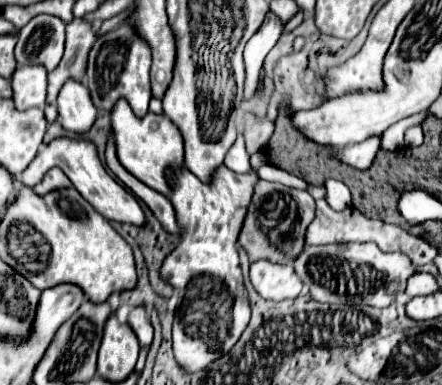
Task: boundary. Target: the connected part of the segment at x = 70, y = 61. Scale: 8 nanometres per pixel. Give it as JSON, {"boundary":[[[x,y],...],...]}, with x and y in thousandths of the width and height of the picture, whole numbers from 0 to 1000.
{"boundary":[[[163,49],[149,65],[149,127],[145,148],[118,190],[109,190],[109,247],[104,268],[127,268],[131,236],[154,205],[167,210],[190,210],[195,195],[195,158],[199,158],[199,132],[217,101],[217,86],[204,60],[186,49]]]}

